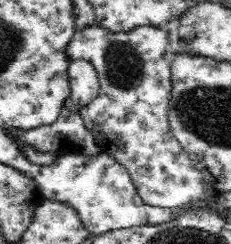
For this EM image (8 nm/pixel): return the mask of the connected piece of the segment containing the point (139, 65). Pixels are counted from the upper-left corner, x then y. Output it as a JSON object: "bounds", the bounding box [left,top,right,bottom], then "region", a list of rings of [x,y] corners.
{"bounds":[68,22,210,208],"region":[[[92,22],[76,31],[68,43],[70,59],[89,61],[98,72],[100,88],[96,99],[82,107],[82,119],[88,131],[95,135],[102,153],[111,155],[131,175],[132,182],[144,203],[156,207],[172,208],[195,201],[210,200],[208,177],[192,161],[188,152],[179,144],[172,133],[168,119],[169,99],[173,89],[172,62],[175,53],[170,47],[166,31],[152,24],[140,24],[128,31],[113,32],[110,28]]]}

